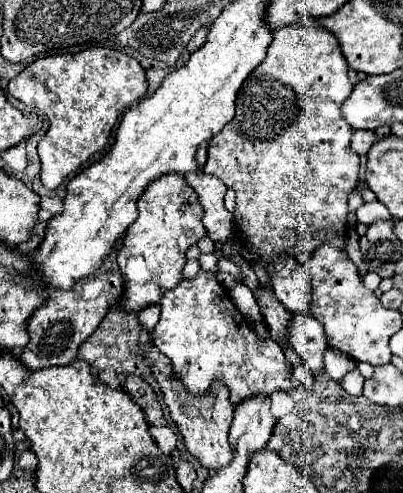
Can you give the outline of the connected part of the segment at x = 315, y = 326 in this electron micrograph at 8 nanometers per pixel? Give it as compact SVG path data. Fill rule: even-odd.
M311 314L291 316L289 342L313 376L323 370L323 352L327 350L325 330Z

